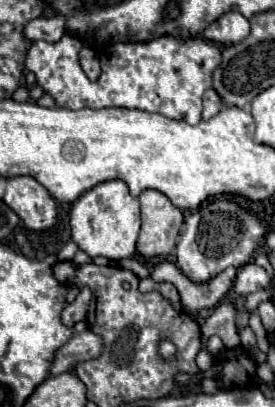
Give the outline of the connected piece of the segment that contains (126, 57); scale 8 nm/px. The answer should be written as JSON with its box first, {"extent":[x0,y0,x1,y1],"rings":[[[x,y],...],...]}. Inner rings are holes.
{"extent":[25,35,221,125],"rings":[[[63,35],[57,43],[35,41],[25,61],[25,73],[33,73],[37,85],[51,95],[57,107],[65,109],[103,109],[127,107],[161,113],[189,125],[201,121],[201,97],[211,87],[211,73],[219,65],[221,51],[203,37],[179,41],[175,37],[159,37],[149,43],[115,43],[111,53],[103,55],[101,77],[91,83],[79,65],[79,39]]]}

